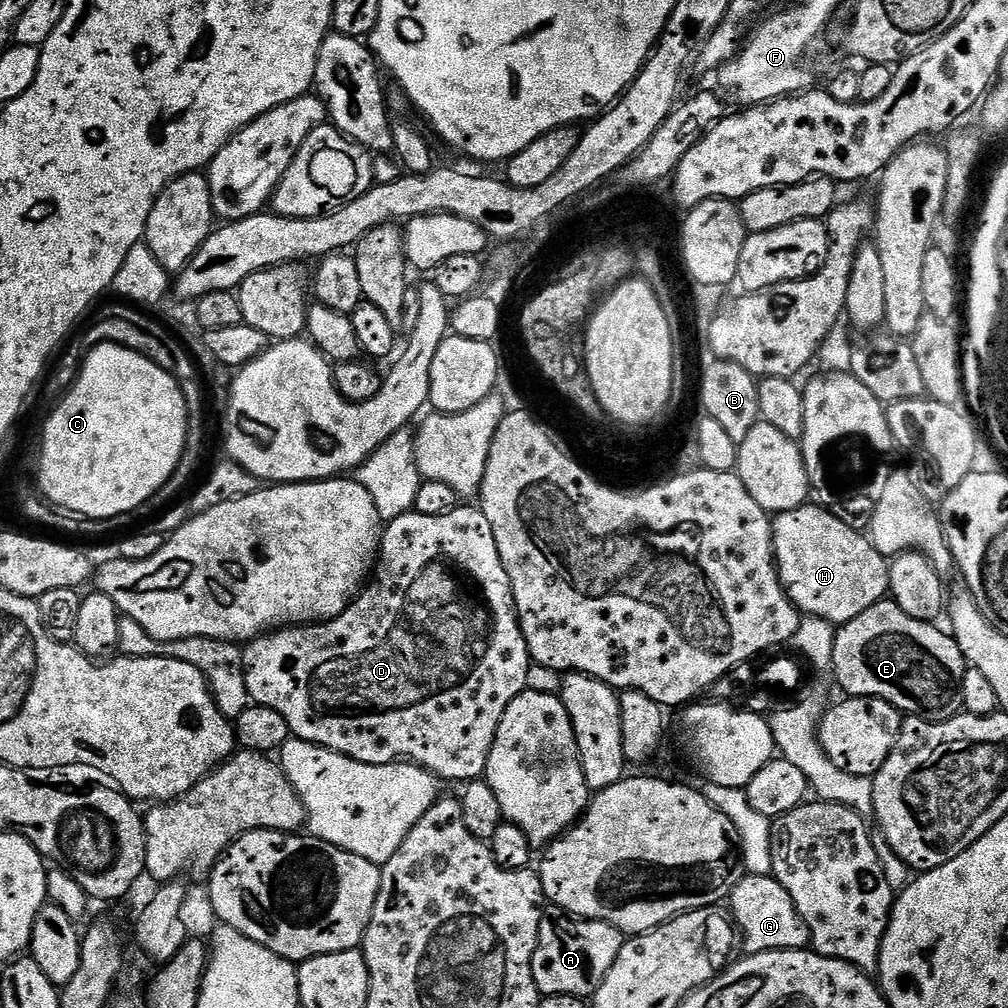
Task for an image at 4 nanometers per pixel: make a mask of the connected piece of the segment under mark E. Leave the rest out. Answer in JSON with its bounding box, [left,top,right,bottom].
[832,598,966,720]

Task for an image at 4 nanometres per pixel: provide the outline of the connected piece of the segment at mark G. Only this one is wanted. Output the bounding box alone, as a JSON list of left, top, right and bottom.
[730,874,812,953]

